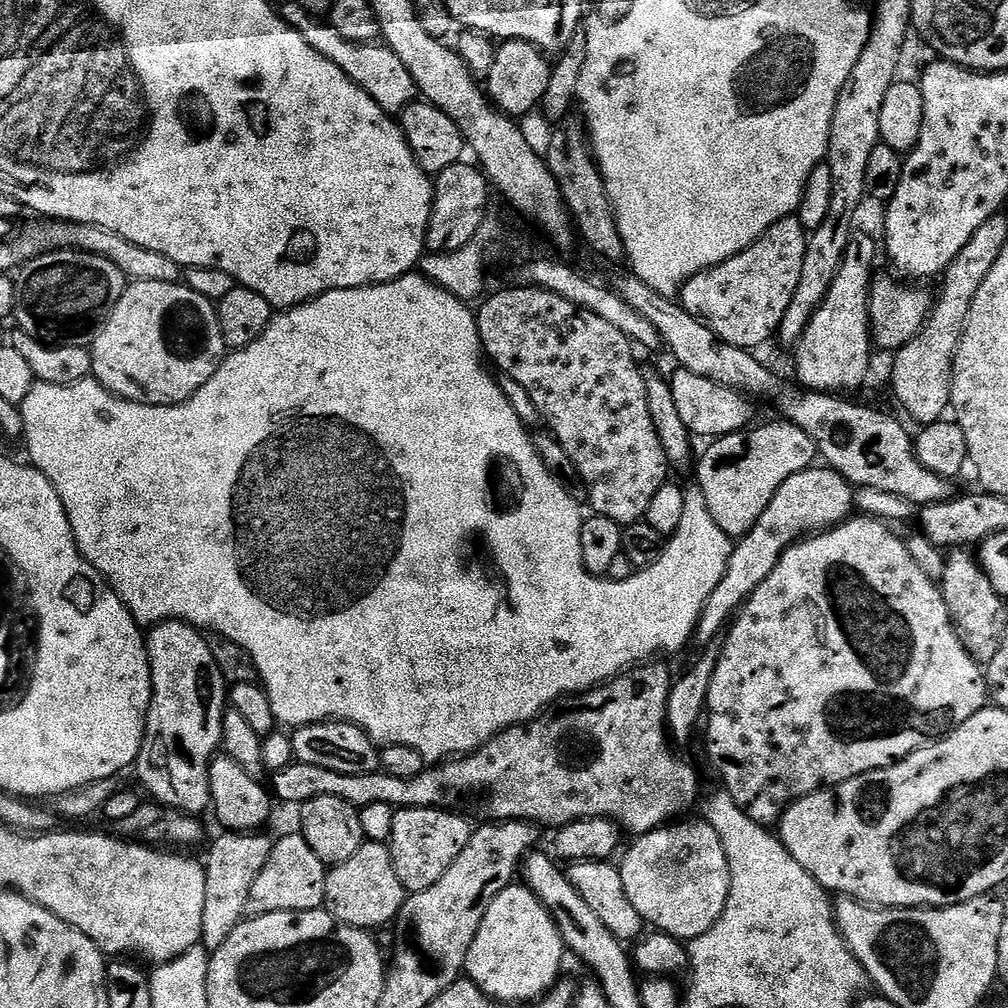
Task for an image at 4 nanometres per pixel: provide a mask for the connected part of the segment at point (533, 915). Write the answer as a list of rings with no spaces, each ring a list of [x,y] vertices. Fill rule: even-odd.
[[[512,883],[498,894],[498,898],[494,898],[494,902],[490,902],[486,918],[482,918],[478,934],[474,934],[470,954],[466,954],[464,963],[467,979],[473,980],[490,999],[498,1000],[504,1006],[524,1004],[527,1000],[535,1002],[547,996],[556,985],[556,981],[561,979],[560,967],[564,964],[565,956],[563,951],[552,952],[552,936],[554,940],[554,921],[551,912],[527,886]]]

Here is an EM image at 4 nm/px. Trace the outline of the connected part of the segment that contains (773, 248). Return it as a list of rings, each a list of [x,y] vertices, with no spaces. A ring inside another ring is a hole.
[[[796,214],[782,218],[777,224],[770,226],[770,230],[766,230],[761,240],[755,240],[734,258],[690,278],[678,293],[679,303],[694,318],[708,324],[716,336],[730,342],[730,346],[760,350],[771,336],[773,339],[779,333],[786,306],[790,306],[790,298],[794,298],[794,290],[798,290],[798,278],[802,278],[802,262],[808,249],[808,237],[809,233]]]

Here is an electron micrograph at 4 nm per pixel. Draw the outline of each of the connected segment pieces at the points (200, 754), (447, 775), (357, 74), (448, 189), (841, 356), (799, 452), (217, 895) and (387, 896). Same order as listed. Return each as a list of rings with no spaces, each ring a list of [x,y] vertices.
[[[162,620],[159,624],[153,624],[147,629],[146,643],[148,646],[148,661],[150,662],[150,674],[152,675],[152,701],[148,711],[148,721],[146,722],[146,734],[142,742],[142,750],[138,754],[134,765],[134,773],[140,779],[139,787],[145,793],[149,792],[151,799],[155,803],[163,804],[165,808],[176,808],[179,812],[189,814],[204,814],[209,811],[212,795],[210,794],[210,766],[221,751],[224,742],[224,727],[222,718],[226,711],[226,681],[222,670],[218,670],[218,662],[214,662],[214,654],[210,654],[210,646],[205,633],[199,628],[193,628],[191,624],[186,624],[182,620]]]
[[[641,663],[599,688],[569,695],[555,710],[545,711],[527,724],[500,733],[479,752],[437,763],[418,778],[394,778],[383,770],[342,774],[321,766],[293,762],[286,770],[271,773],[271,795],[279,803],[281,800],[295,806],[314,798],[342,798],[342,802],[350,802],[359,809],[374,806],[374,802],[386,802],[386,806],[397,810],[444,806],[448,796],[485,796],[492,815],[489,817],[496,822],[523,820],[537,826],[559,826],[575,820],[602,818],[616,821],[625,833],[633,832],[633,837],[645,836],[683,817],[680,815],[696,800],[696,772],[682,757],[672,753],[670,743],[668,699],[674,676],[668,673],[666,665],[656,663]]]
[[[295,2],[279,5],[278,14],[291,28],[300,32],[302,38],[306,38],[306,42],[314,46],[314,50],[318,50],[318,54],[330,58],[330,62],[334,62],[338,70],[342,70],[358,86],[362,86],[362,90],[366,90],[366,94],[370,94],[370,98],[374,98],[374,102],[378,102],[384,112],[399,114],[407,104],[417,99],[416,83],[414,78],[410,78],[410,70],[406,70],[406,65],[399,60],[398,54],[394,54],[394,50],[390,50],[383,43],[346,42],[346,38],[342,38],[342,34],[338,34],[338,30],[334,30],[331,23],[309,16]]]
[[[461,162],[446,166],[446,170],[435,173],[432,189],[432,213],[428,219],[426,248],[429,253],[460,250],[476,234],[486,214],[490,201],[488,177],[475,163]]]
[[[853,235],[850,246],[822,306],[810,318],[799,344],[795,345],[796,376],[805,389],[829,394],[852,394],[864,384],[872,368],[872,323],[868,296],[872,293],[872,263],[876,260],[876,244],[868,236]]]
[[[776,418],[773,424],[756,427],[713,439],[694,468],[695,479],[706,498],[706,506],[710,506],[710,514],[714,514],[714,522],[733,538],[745,536],[758,518],[762,518],[762,510],[770,506],[770,498],[778,494],[778,486],[790,474],[813,467],[818,460],[816,443],[810,434],[798,430],[790,421]]]
[[[225,831],[212,845],[209,843],[208,860],[203,861],[206,874],[206,906],[202,914],[202,934],[200,944],[209,953],[217,952],[234,934],[234,930],[246,916],[246,902],[250,898],[250,889],[254,886],[254,878],[262,874],[262,866],[266,866],[266,858],[272,853],[273,837],[263,836],[263,831],[229,832]]]
[[[365,842],[358,854],[328,868],[324,908],[338,922],[352,928],[377,930],[386,927],[399,917],[405,899],[406,889],[398,878],[398,870],[394,870],[392,850],[388,844]]]

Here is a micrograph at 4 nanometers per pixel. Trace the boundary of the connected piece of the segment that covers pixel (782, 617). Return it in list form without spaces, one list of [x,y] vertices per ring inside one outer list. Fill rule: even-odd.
[[[856,514],[836,528],[813,534],[799,544],[792,545],[780,556],[778,566],[774,566],[770,578],[766,578],[766,582],[754,590],[723,637],[718,666],[710,682],[706,709],[708,746],[711,758],[724,775],[723,787],[732,795],[732,801],[755,824],[779,825],[784,811],[794,801],[812,796],[822,788],[831,788],[855,776],[879,768],[889,768],[896,761],[905,760],[920,748],[927,748],[929,744],[944,739],[948,733],[962,726],[966,718],[974,718],[974,714],[978,714],[989,703],[985,669],[966,650],[966,646],[962,646],[950,622],[944,595],[933,580],[922,574],[914,558],[910,558],[907,543],[903,539],[899,540],[888,528],[891,527],[885,521]]]

